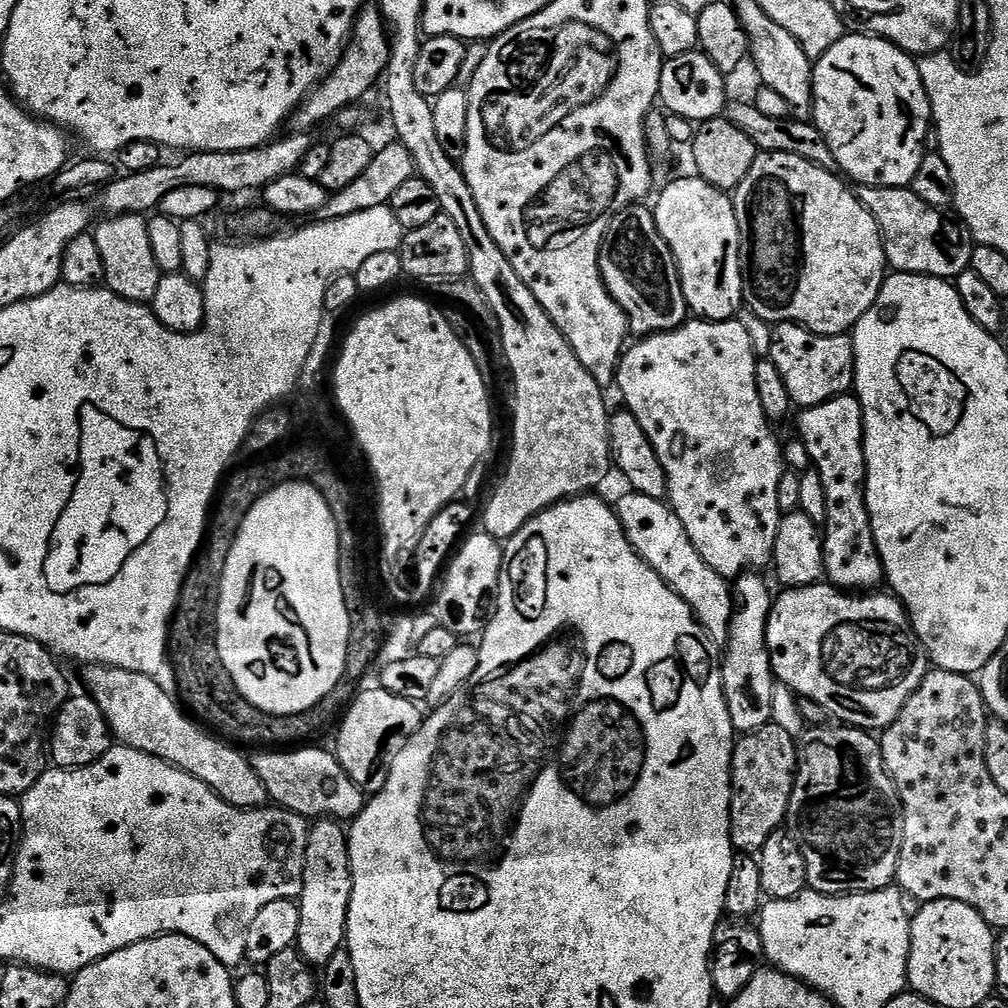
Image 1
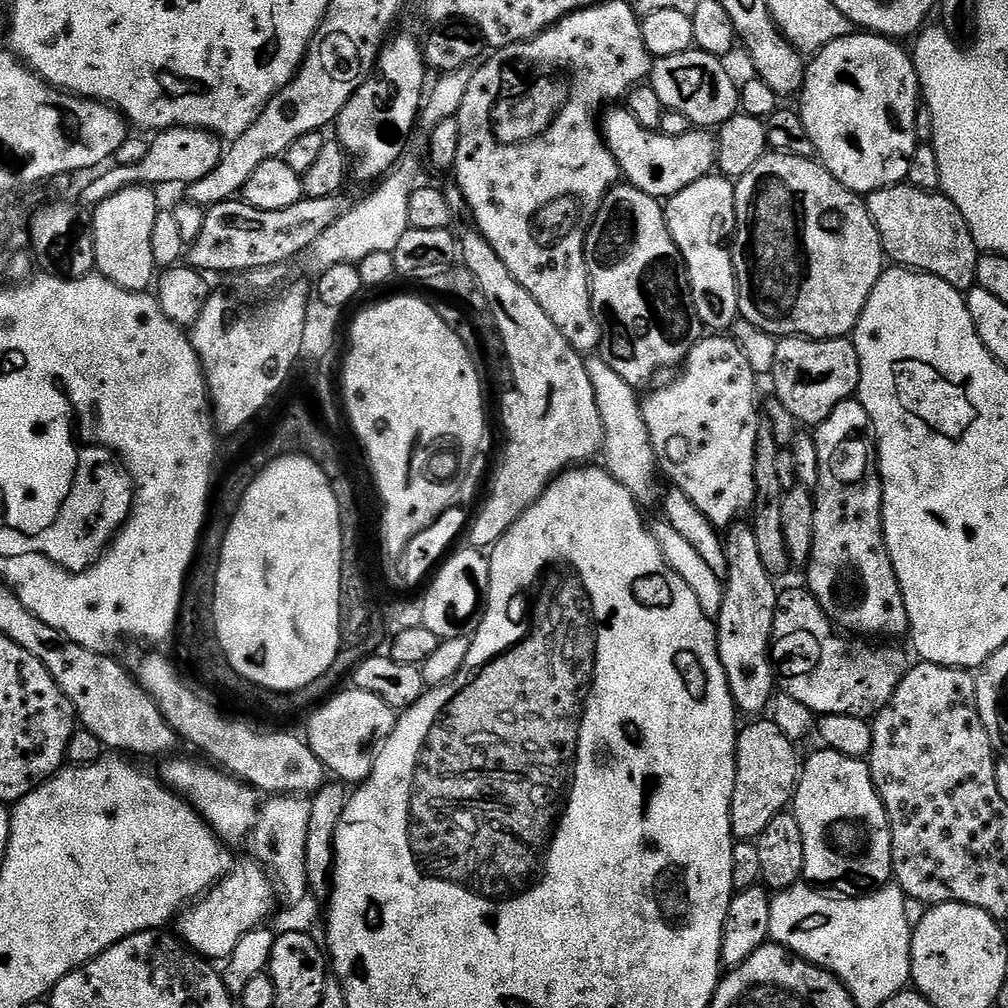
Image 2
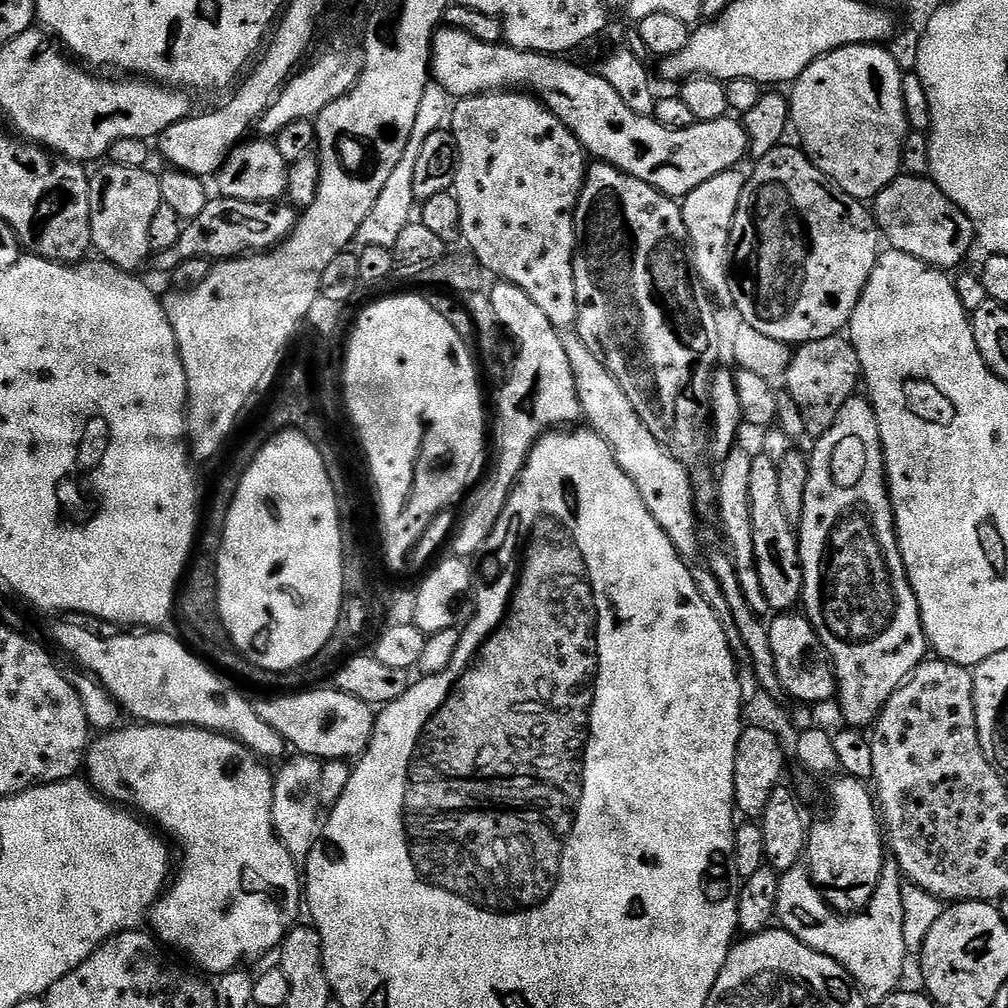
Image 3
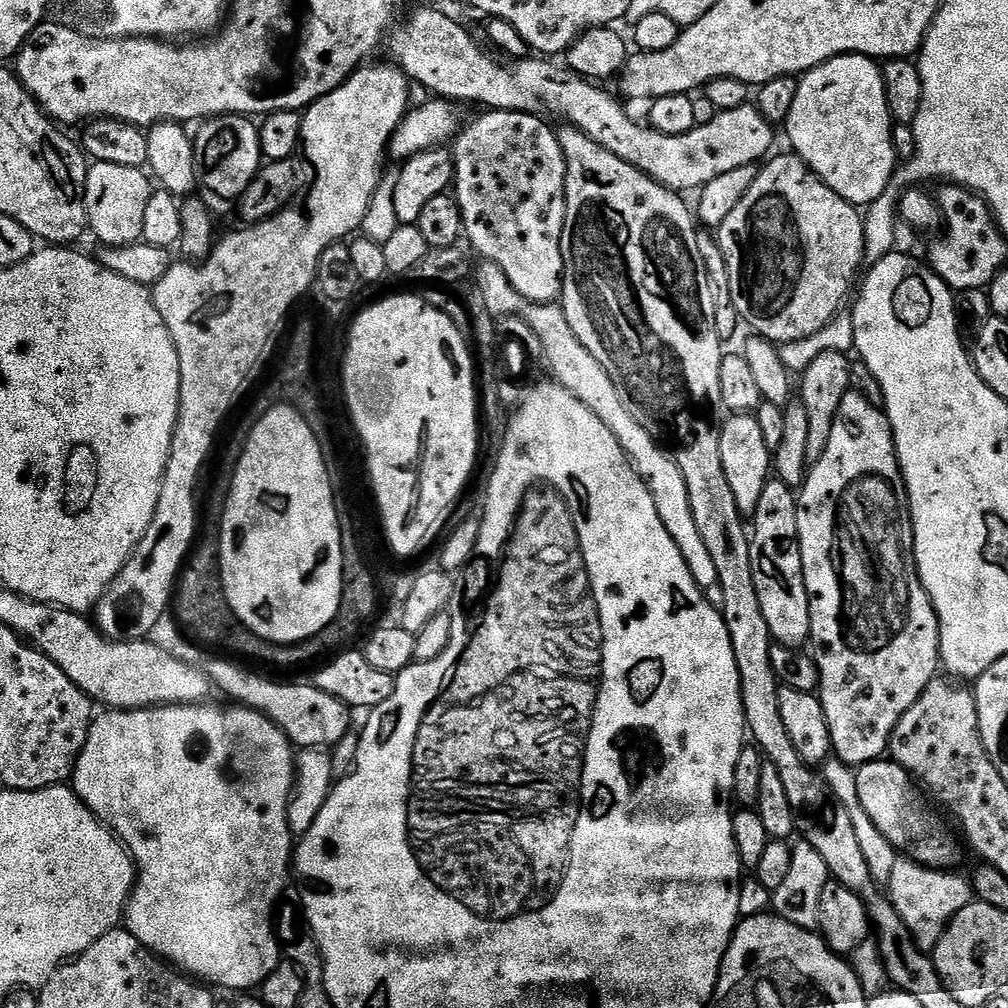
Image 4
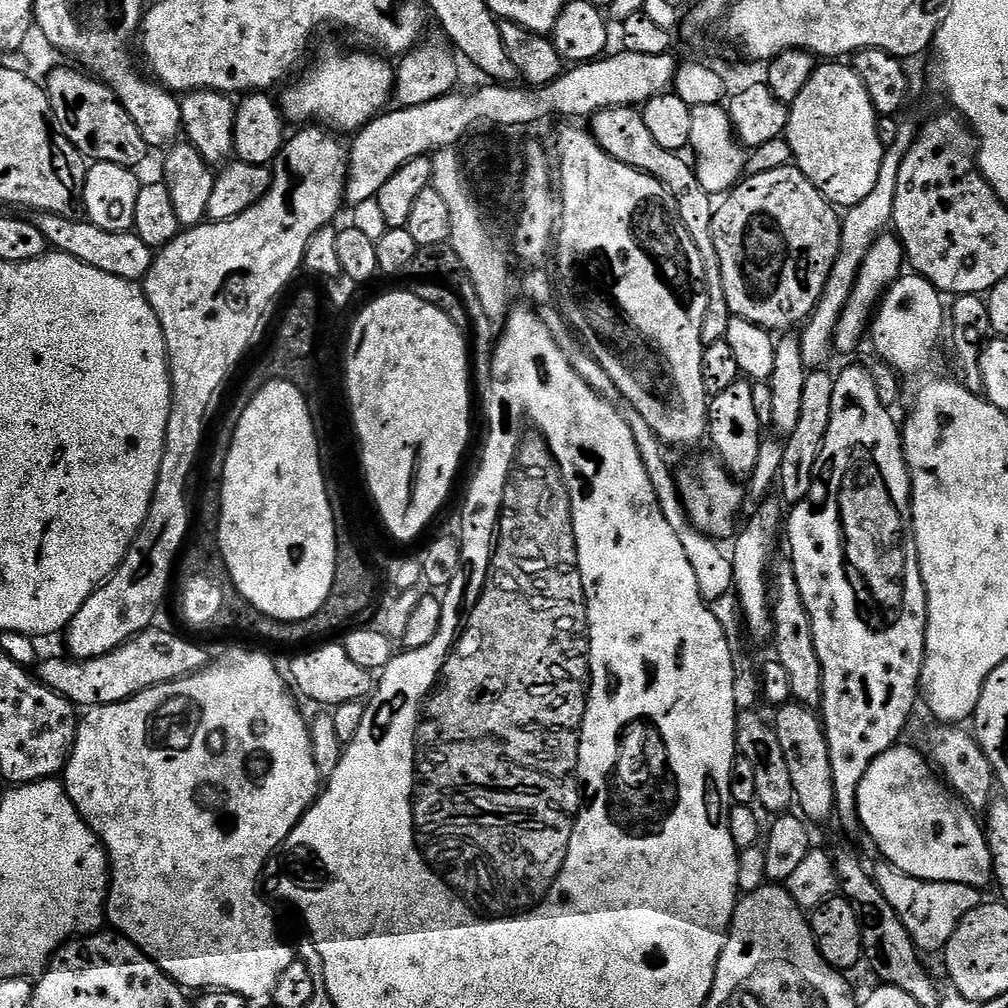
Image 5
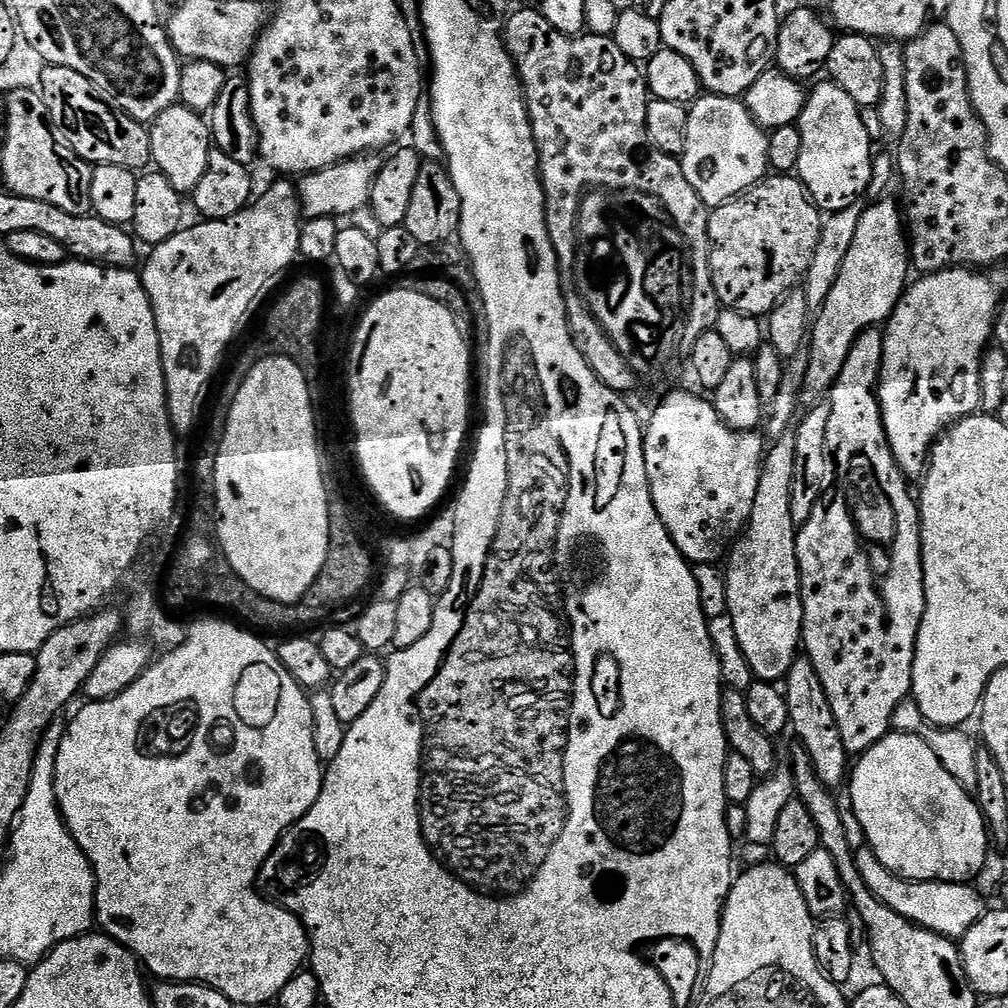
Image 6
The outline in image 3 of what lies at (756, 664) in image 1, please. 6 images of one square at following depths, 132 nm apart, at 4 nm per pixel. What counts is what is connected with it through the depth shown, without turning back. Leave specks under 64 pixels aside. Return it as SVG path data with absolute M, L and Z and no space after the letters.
M737 446L719 461L718 479L716 480L716 502L720 526L724 530L723 543L726 545L728 557L734 562L734 570L738 570L738 583L742 586L742 594L746 594L746 602L758 614L769 611L766 594L762 594L762 582L758 582L758 570L754 558L754 522L750 522L750 466L753 453L747 452L743 446Z

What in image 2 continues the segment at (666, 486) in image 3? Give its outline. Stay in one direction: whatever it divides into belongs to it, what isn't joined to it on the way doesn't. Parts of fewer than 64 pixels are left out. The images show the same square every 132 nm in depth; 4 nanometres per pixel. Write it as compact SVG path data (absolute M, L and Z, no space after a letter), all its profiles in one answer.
M599 354L589 355L587 359L585 359L584 365L586 366L586 374L590 378L590 386L594 390L596 409L600 415L602 430L604 431L602 460L605 460L603 463L606 465L607 472L609 472L619 484L626 486L626 490L630 490L630 494L635 498L637 504L647 506L647 504L653 503L652 505L655 505L658 500L658 492L656 496L656 476L658 477L656 451L652 449L650 434L646 430L646 422L640 409L642 400L639 395L636 397L637 389L633 387L633 385L628 384L626 378L621 378L613 368L606 366L606 362Z

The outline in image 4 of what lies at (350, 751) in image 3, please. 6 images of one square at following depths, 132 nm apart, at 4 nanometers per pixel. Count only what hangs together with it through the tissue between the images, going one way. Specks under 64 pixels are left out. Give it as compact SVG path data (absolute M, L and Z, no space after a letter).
M208 660L202 664L202 671L212 681L217 693L225 692L233 705L249 708L270 718L286 733L293 745L300 748L331 749L350 731L348 705L318 690L315 683L279 684L228 660Z

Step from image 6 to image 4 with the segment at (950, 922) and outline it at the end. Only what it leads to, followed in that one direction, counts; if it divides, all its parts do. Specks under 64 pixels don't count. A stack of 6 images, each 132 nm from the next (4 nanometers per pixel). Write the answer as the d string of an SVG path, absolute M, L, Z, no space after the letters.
M897 858L890 880L886 885L886 895L891 900L894 910L898 910L898 918L906 922L914 942L921 952L931 953L948 929L948 923L960 913L967 904L973 903L974 888L952 870L925 868L911 858Z

